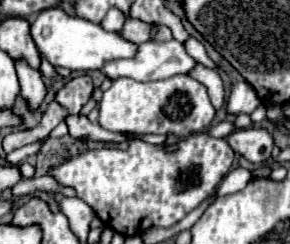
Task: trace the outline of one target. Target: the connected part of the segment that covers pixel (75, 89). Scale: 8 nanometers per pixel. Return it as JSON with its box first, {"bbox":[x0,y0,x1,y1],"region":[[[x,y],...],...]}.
{"bbox":[56,76,92,114],"region":[[[76,76],[72,78],[58,94],[56,100],[58,104],[62,104],[64,108],[72,106],[72,114],[78,114],[80,108],[90,100],[92,96],[92,80],[88,76]]]}

